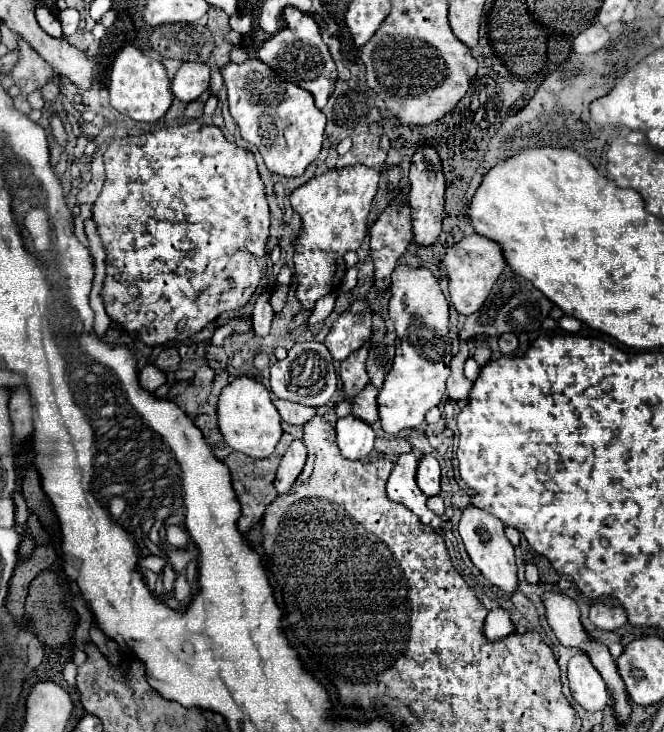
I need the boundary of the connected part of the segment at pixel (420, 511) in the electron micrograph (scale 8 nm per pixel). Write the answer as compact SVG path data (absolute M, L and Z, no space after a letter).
M405 453L399 457L399 461L395 463L395 469L387 481L387 495L405 505L407 509L411 509L421 523L431 525L433 529L451 529L451 521L443 521L439 515L435 515L429 507L427 507L427 497L423 495L423 491L417 487L415 483L415 475L417 475L417 463L419 459L413 453Z

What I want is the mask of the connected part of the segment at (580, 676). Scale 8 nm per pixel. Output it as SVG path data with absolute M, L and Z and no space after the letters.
M577 653L575 657L571 657L567 677L571 695L583 709L601 711L609 703L609 691L605 687L605 681L585 653Z

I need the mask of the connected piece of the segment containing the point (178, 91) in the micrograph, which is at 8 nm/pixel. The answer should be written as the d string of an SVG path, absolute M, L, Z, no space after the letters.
M183 63L171 81L171 91L183 103L191 103L209 89L209 65Z

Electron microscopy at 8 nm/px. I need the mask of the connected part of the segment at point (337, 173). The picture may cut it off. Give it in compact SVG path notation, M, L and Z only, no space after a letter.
M347 165L343 169L329 169L313 177L291 193L291 205L301 215L301 231L293 241L295 255L295 297L303 309L313 311L315 301L341 285L345 275L343 255L357 251L367 235L367 215L377 193L381 173L365 165Z

